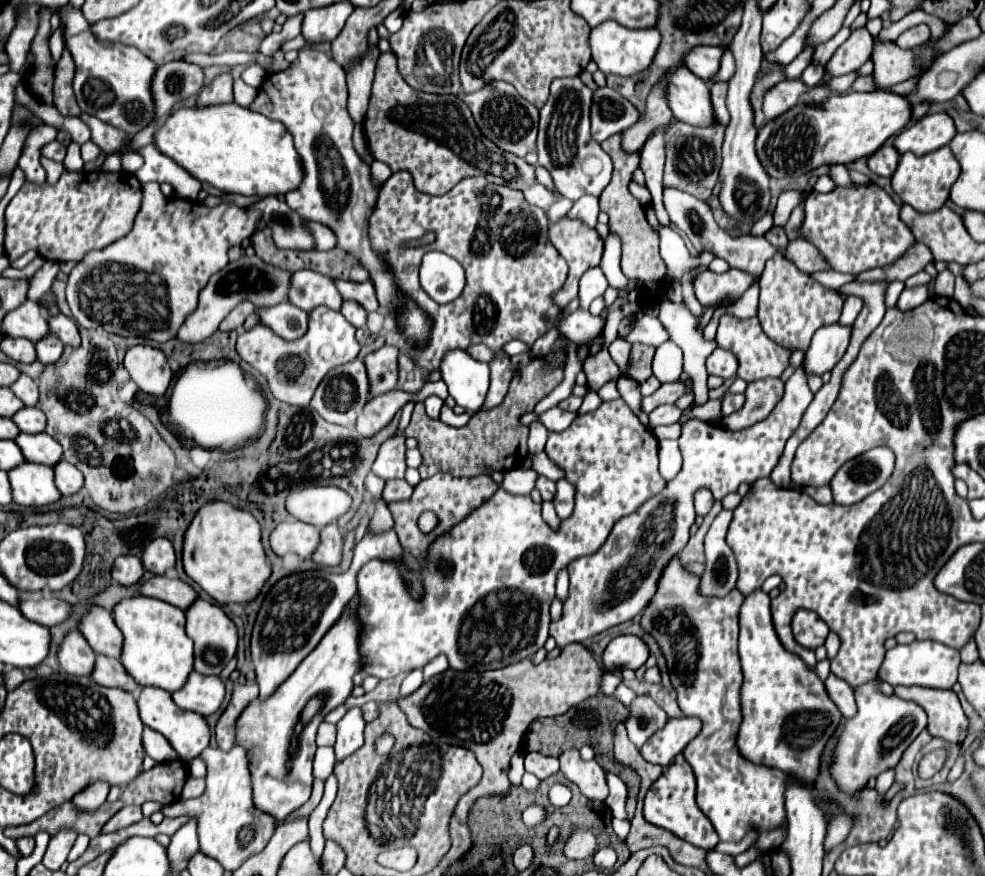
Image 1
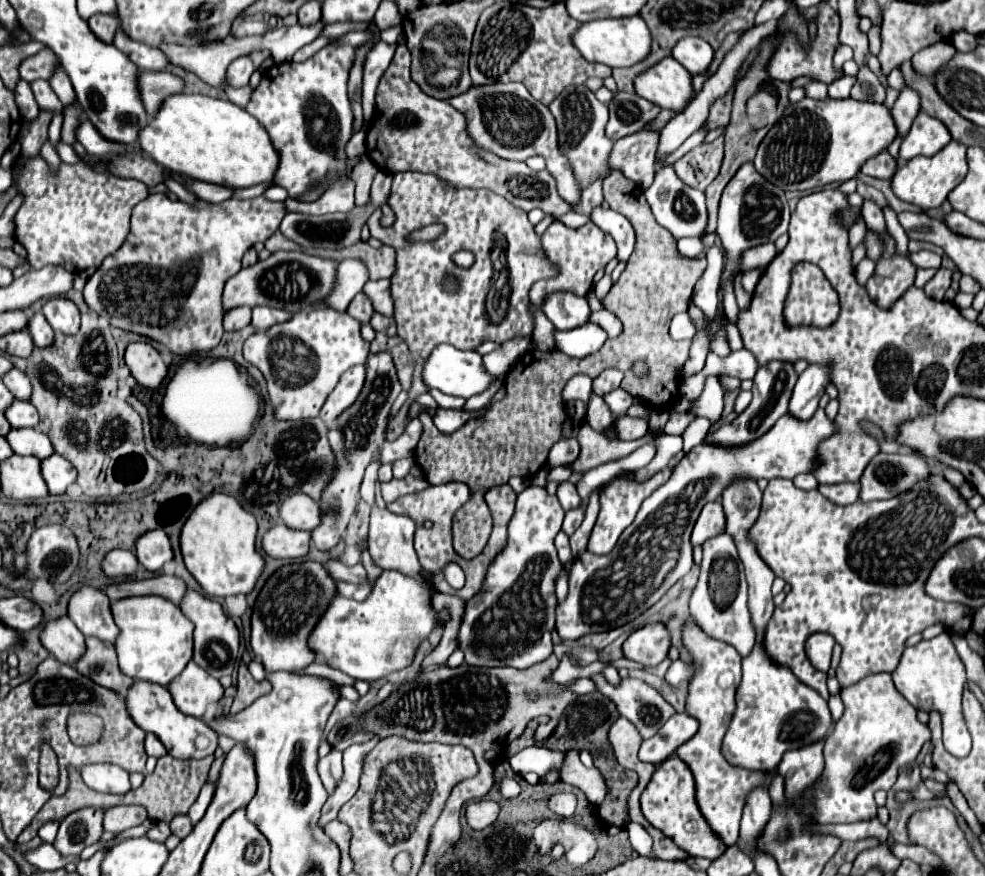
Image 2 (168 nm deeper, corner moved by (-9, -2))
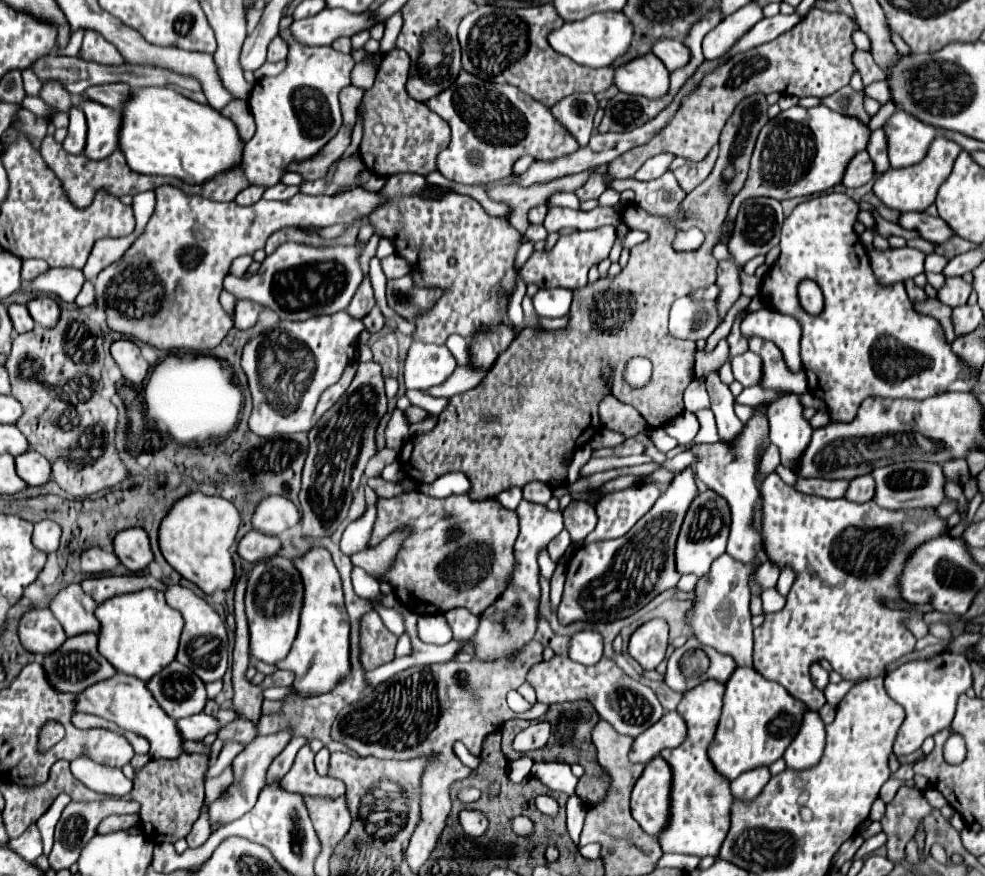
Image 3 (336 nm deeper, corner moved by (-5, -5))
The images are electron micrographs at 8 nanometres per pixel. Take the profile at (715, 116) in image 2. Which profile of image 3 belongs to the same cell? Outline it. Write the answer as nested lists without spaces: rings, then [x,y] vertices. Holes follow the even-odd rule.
[[[814,8],[798,26],[794,26],[794,30],[780,34],[772,42],[756,46],[754,50],[734,54],[718,68],[704,74],[704,78],[692,88],[692,92],[682,98],[672,120],[662,130],[658,130],[658,134],[650,142],[630,148],[626,154],[610,162],[610,176],[632,178],[648,158],[662,152],[682,156],[688,162],[704,160],[712,146],[718,144],[720,132],[738,102],[752,94],[778,92],[782,96],[788,94],[798,98],[824,98],[838,92],[840,88],[850,84],[850,78],[856,72],[856,66],[852,64],[854,30],[858,30],[854,16],[842,12],[822,12]]]

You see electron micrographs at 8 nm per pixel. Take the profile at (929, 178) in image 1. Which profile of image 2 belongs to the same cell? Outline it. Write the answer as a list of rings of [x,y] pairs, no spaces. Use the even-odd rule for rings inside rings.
[[[950,141],[934,157],[914,157],[908,163],[900,165],[892,177],[892,191],[902,201],[908,201],[908,203],[920,207],[922,211],[928,211],[928,209],[940,207],[946,201],[948,193],[958,183],[962,183],[962,179],[966,177],[966,171],[968,171],[968,167],[966,167],[966,145]]]

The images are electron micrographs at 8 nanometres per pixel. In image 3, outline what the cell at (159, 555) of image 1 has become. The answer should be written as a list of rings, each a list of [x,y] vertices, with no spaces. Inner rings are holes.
[[[126,528],[114,536],[114,554],[128,570],[144,570],[152,562],[148,536],[142,528]]]

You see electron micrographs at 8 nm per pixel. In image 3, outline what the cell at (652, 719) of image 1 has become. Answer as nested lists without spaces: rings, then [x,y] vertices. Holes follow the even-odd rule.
[[[556,654],[552,660],[544,660],[540,664],[534,664],[530,668],[530,674],[526,676],[526,682],[534,688],[536,700],[542,704],[554,704],[554,702],[574,702],[574,700],[588,700],[600,718],[604,718],[608,724],[614,726],[620,734],[628,734],[636,738],[644,730],[648,730],[654,722],[658,722],[664,714],[662,704],[658,702],[656,694],[640,684],[638,680],[624,674],[614,660],[602,656],[602,662],[584,666],[576,664],[570,658]]]

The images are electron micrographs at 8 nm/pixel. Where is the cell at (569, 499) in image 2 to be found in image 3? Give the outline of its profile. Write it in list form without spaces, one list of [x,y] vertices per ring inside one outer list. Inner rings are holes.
[[[584,500],[570,502],[562,514],[564,514],[564,528],[570,532],[572,542],[584,542],[584,538],[596,528],[598,522],[596,510]]]

